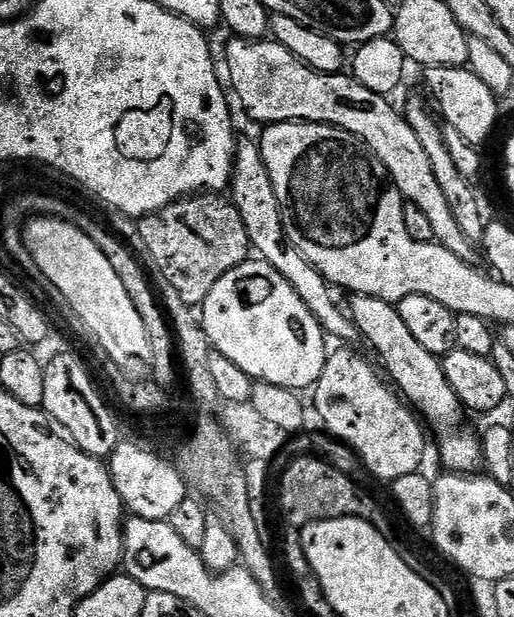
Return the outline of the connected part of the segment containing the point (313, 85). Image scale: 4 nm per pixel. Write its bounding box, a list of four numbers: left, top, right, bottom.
[227,37,481,265]

